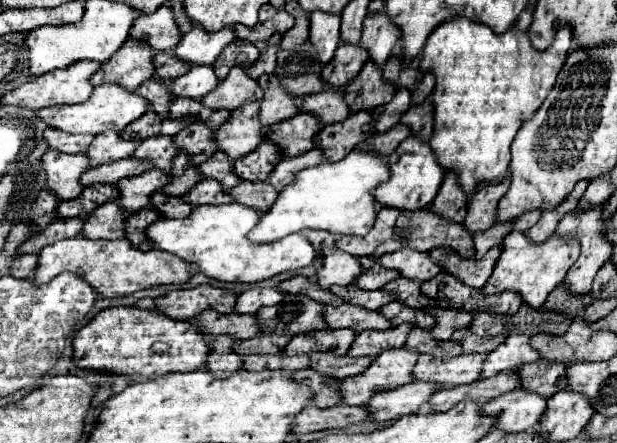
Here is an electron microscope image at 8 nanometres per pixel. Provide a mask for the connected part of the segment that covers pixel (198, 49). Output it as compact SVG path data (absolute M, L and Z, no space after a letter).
M195 24L189 34L183 34L179 46L175 48L175 56L191 64L213 64L221 50L235 38L233 26L217 32L205 32L205 28Z

